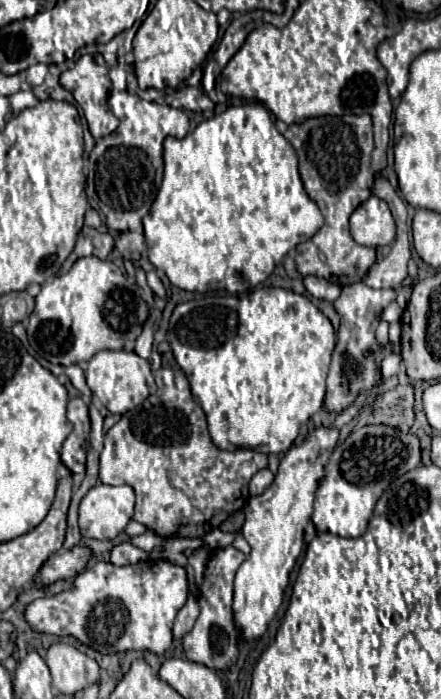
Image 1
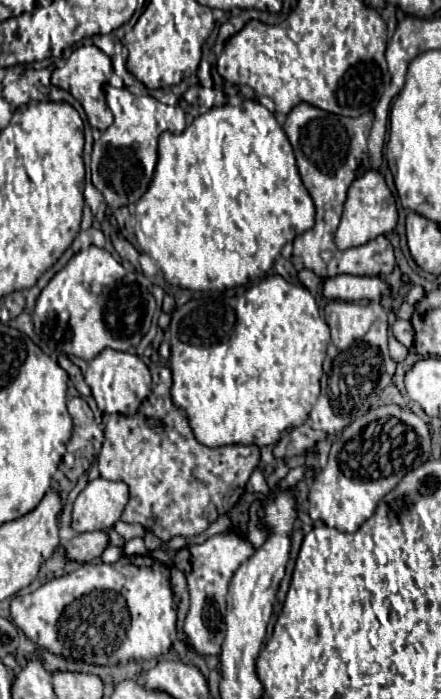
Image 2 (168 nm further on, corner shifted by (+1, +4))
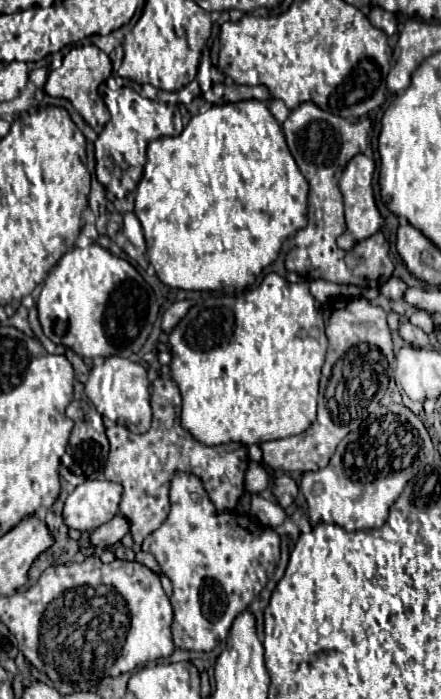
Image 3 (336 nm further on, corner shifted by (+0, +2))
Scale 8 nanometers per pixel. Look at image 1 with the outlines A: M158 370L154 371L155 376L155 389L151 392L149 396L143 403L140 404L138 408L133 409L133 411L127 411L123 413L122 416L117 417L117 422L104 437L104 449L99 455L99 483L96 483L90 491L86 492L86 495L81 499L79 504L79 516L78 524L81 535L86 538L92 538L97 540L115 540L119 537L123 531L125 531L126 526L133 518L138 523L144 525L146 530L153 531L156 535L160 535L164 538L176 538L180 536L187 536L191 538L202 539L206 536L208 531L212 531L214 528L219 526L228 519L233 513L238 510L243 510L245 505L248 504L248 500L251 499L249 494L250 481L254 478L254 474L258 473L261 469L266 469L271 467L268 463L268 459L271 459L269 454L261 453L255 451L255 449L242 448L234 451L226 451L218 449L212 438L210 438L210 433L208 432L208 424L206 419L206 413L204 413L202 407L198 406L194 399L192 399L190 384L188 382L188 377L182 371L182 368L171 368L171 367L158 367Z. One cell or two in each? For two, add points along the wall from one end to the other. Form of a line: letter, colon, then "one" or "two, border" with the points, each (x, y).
A: two, border (99, 482), (112, 485), (124, 483), (133, 490), (133, 517)

